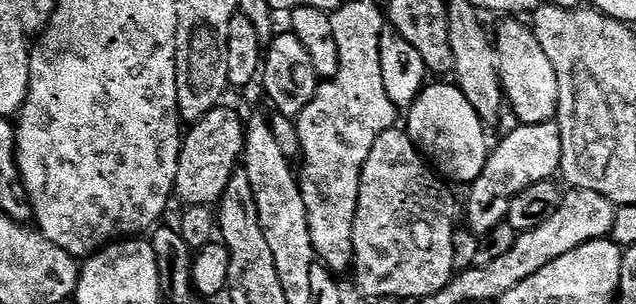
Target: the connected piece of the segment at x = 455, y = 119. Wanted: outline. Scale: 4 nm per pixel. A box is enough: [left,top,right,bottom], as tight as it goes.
[407,85,491,184]

